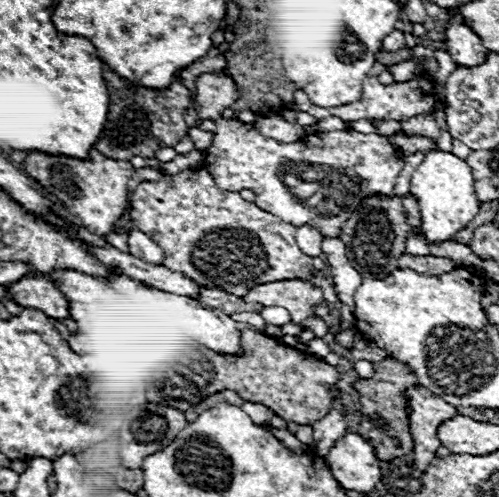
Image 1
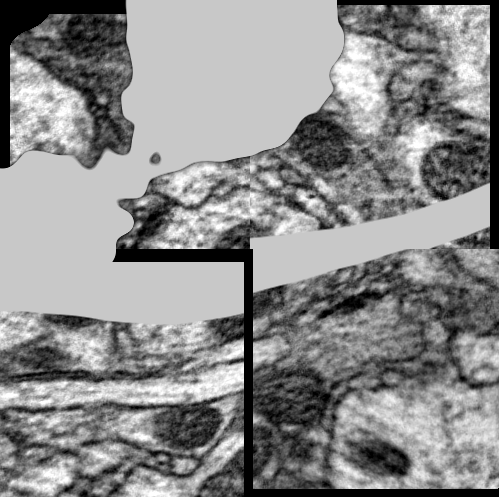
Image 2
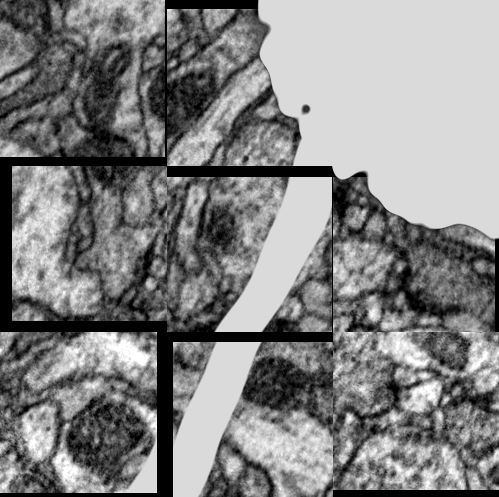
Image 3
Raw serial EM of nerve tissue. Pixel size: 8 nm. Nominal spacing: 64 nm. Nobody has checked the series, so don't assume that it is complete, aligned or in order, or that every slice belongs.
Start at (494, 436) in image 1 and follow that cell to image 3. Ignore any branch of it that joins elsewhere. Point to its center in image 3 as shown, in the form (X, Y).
(39, 428)

